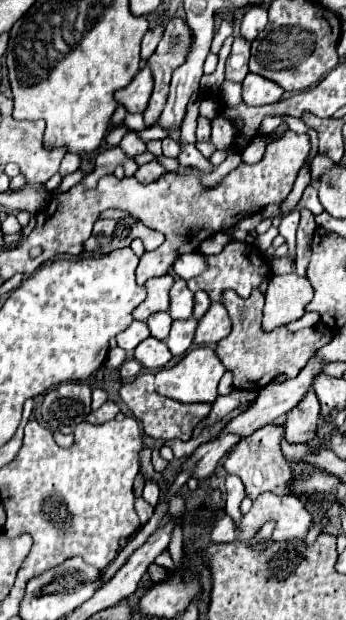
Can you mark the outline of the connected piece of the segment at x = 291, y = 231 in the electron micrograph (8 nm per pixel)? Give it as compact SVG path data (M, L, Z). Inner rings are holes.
M295 212L295 214L287 214L279 226L279 234L287 240L288 251L293 257L296 254L297 224L299 224L299 214Z

